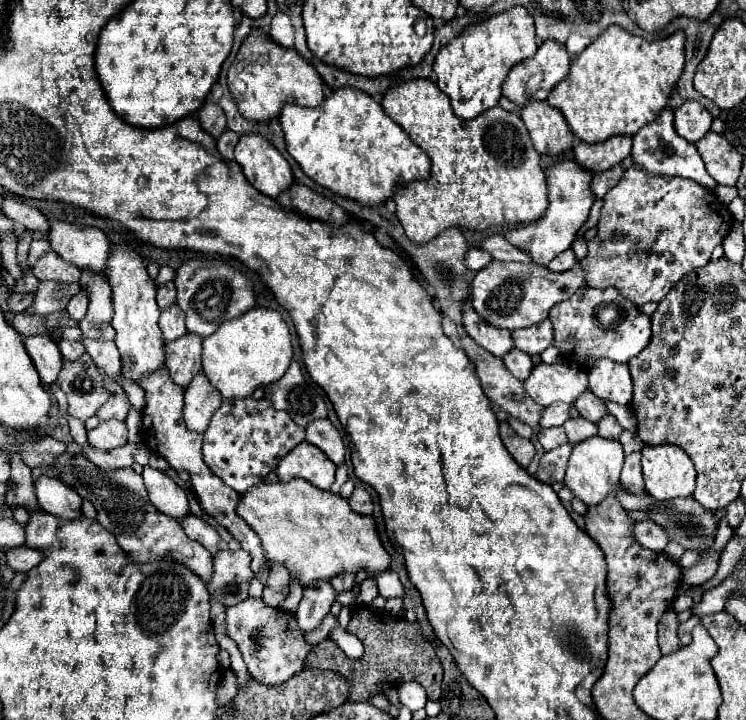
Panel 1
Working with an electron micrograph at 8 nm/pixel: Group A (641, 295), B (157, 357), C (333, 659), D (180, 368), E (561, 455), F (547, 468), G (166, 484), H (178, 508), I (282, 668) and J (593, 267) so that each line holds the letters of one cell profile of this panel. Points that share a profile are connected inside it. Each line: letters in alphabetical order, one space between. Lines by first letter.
A J
B
C
D
E F
G H
I

